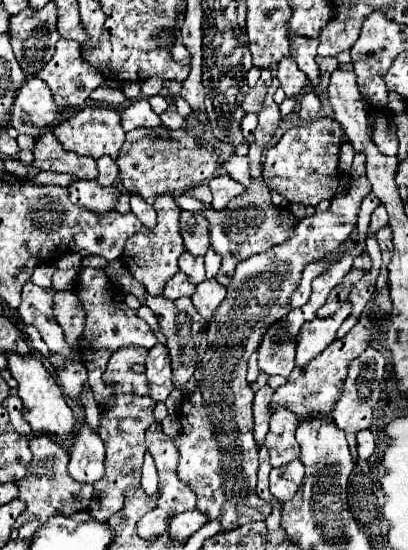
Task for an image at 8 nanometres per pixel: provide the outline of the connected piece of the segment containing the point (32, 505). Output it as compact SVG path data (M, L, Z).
M36 435L30 439L30 451L32 451L32 463L28 467L28 475L20 479L16 485L20 489L18 497L26 503L26 509L18 517L18 525L24 525L30 519L38 519L40 523L46 523L52 515L74 515L76 511L88 509L92 499L92 485L78 483L68 473L68 451L52 441L46 435Z

